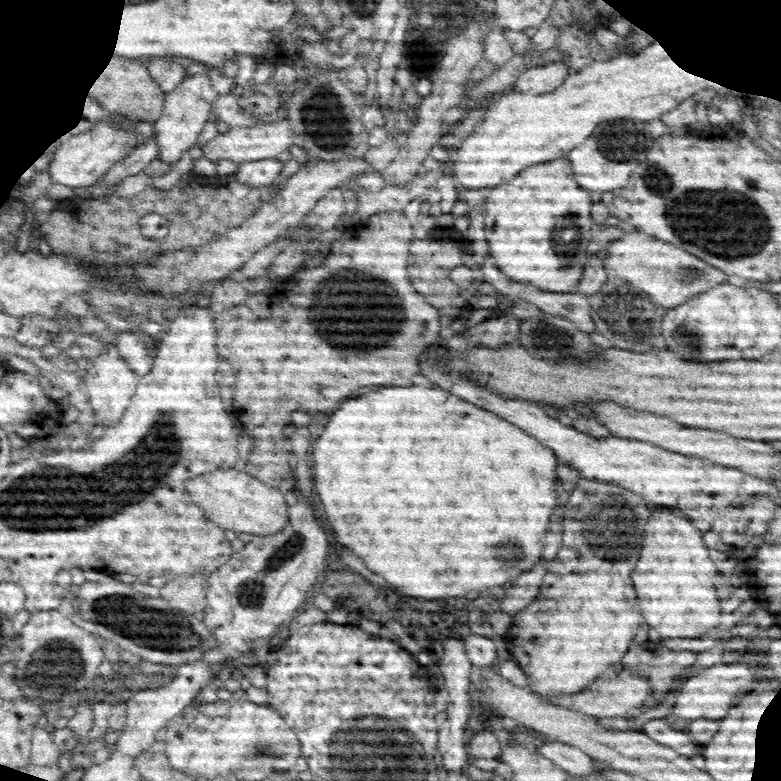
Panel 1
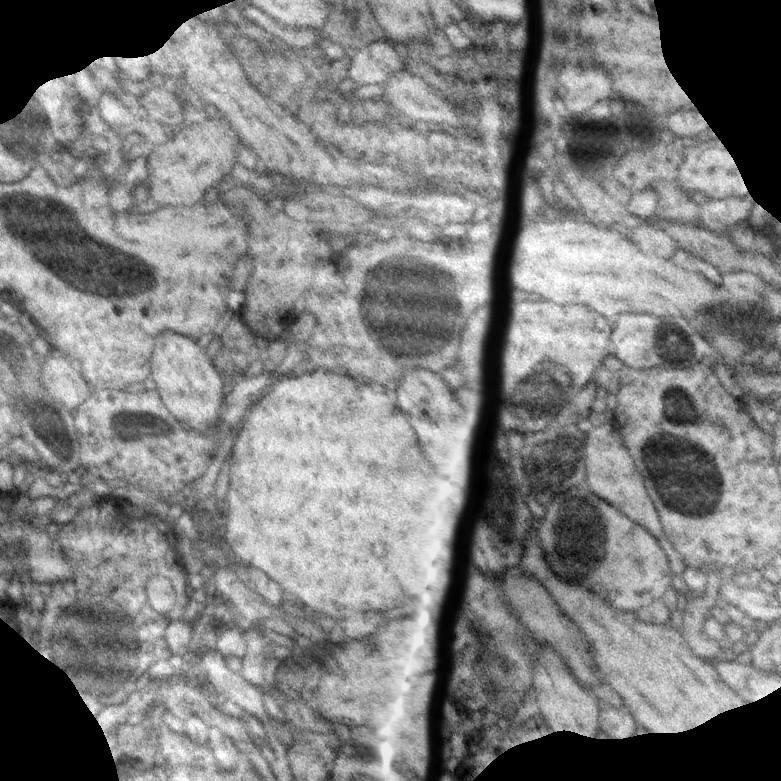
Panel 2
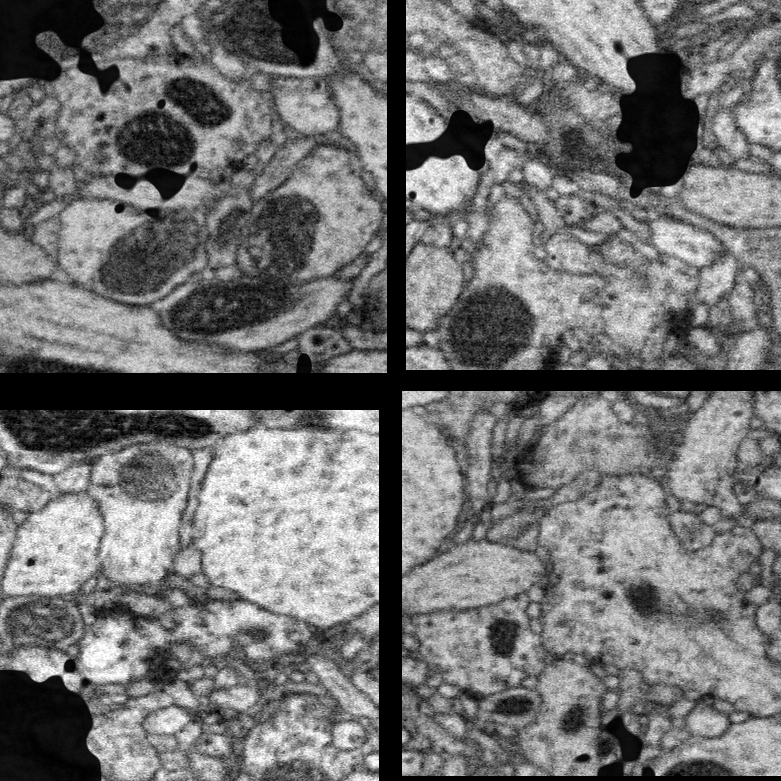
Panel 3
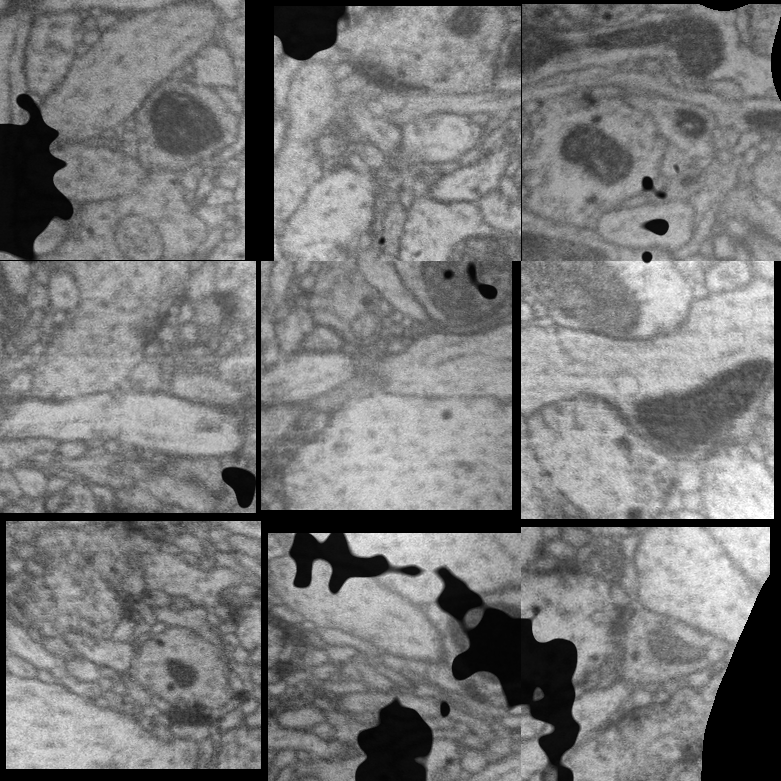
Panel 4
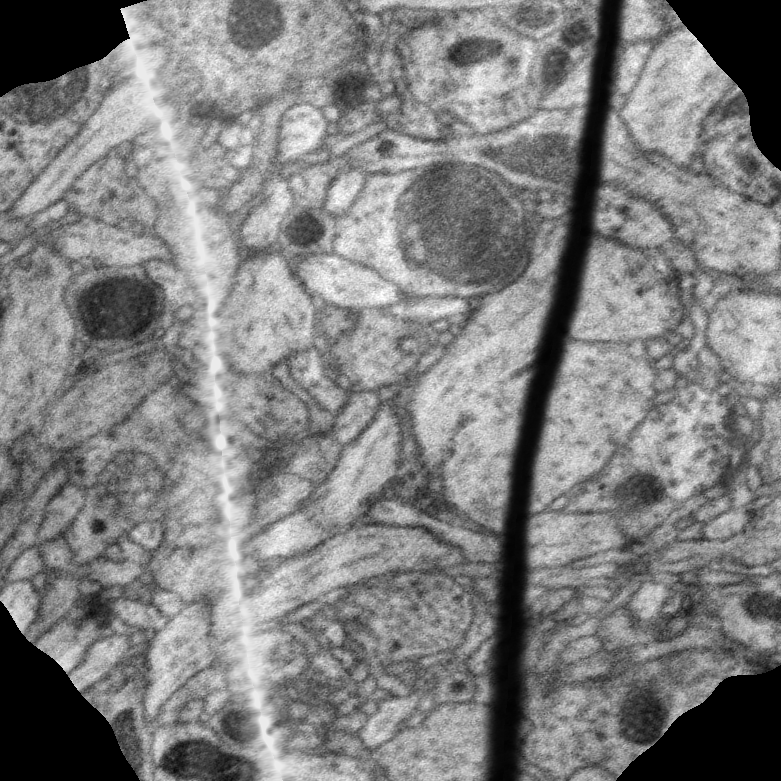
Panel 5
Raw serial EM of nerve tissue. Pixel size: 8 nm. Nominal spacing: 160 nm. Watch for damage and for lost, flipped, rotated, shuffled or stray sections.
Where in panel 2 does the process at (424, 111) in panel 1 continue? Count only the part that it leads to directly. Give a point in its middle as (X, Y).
(637, 170)

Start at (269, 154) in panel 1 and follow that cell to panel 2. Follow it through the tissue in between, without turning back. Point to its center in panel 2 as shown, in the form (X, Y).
(404, 93)

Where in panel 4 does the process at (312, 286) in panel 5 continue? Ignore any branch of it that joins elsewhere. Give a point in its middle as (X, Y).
(377, 264)

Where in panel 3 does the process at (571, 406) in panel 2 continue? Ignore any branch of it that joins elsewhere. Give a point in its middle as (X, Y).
(287, 157)

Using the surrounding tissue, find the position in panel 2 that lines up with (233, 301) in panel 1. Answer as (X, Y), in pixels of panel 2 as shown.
(319, 209)

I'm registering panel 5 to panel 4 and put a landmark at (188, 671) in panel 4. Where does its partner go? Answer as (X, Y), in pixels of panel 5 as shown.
(472, 749)

